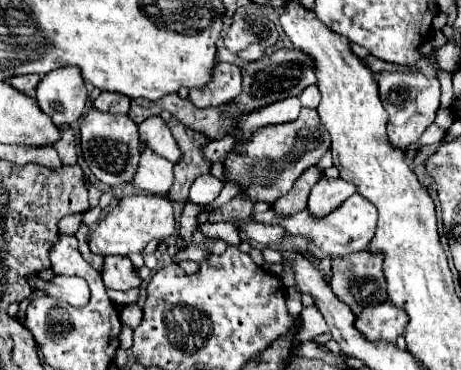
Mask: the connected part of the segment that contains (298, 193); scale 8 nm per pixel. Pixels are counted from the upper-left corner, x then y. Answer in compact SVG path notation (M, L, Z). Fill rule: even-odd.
M315 165L315 167L309 167L297 181L295 181L295 187L283 195L283 199L277 199L273 209L283 213L283 215L293 215L297 211L303 211L307 207L307 197L309 197L309 191L311 187L323 177L323 171Z

